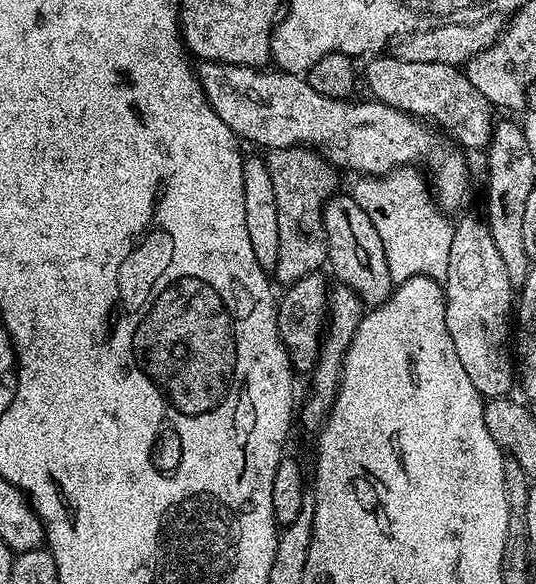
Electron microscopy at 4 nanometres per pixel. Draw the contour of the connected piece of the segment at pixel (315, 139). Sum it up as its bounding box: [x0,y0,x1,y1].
[195,60,474,215]

